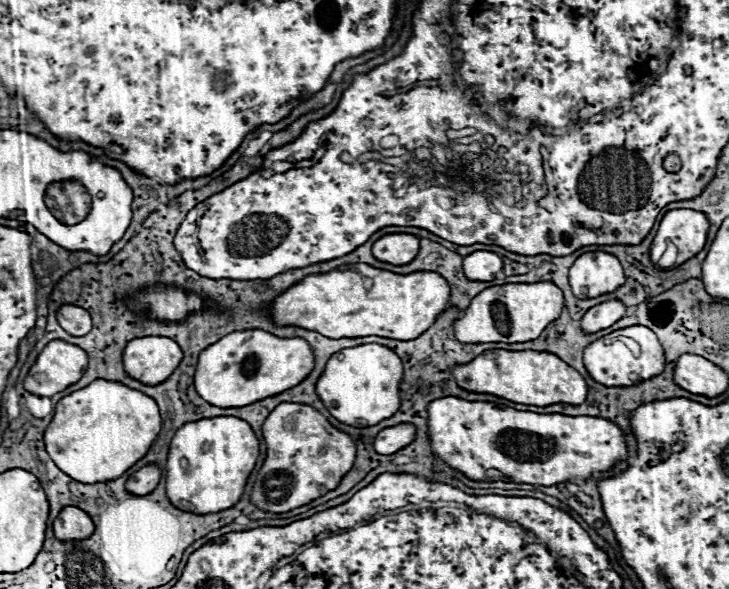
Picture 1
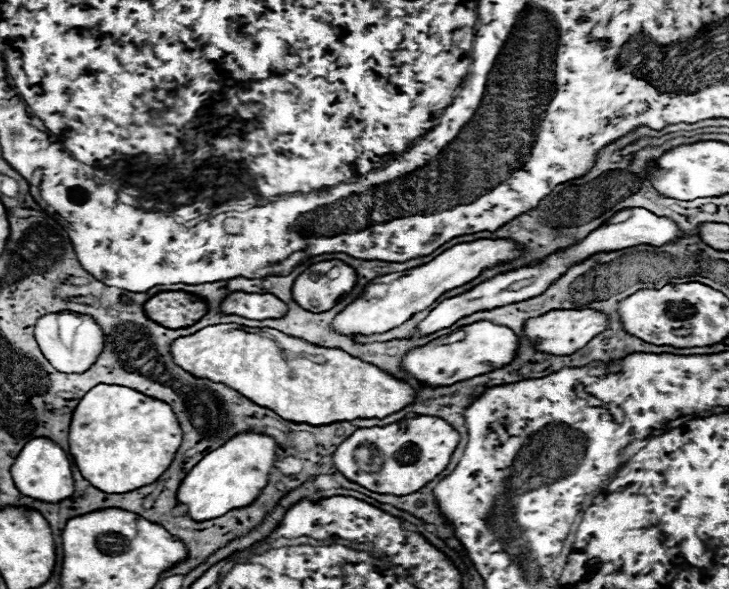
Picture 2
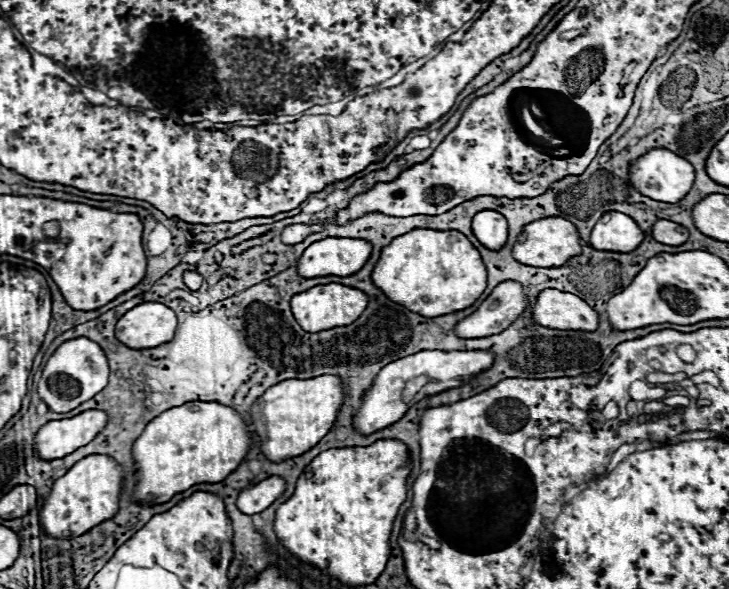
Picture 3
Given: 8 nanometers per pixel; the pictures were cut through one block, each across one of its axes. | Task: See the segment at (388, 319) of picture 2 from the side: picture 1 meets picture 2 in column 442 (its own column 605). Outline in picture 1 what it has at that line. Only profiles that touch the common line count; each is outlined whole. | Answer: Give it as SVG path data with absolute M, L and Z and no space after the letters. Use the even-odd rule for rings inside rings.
M586 252L578 256L568 276L572 292L578 298L596 298L624 284L622 266L618 258L608 252Z

